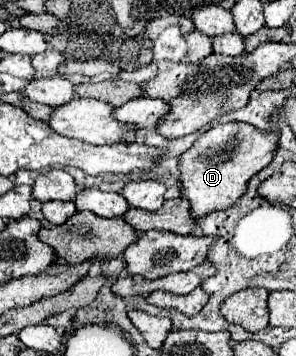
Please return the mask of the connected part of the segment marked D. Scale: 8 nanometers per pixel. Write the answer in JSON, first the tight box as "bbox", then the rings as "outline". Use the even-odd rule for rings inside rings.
{"bbox":[179,122,277,218],"outline":[[[245,122],[217,124],[203,132],[195,144],[179,156],[179,188],[181,196],[189,200],[193,218],[203,218],[215,210],[227,210],[239,202],[247,192],[249,180],[273,160],[277,150],[277,136],[265,134]]]}

